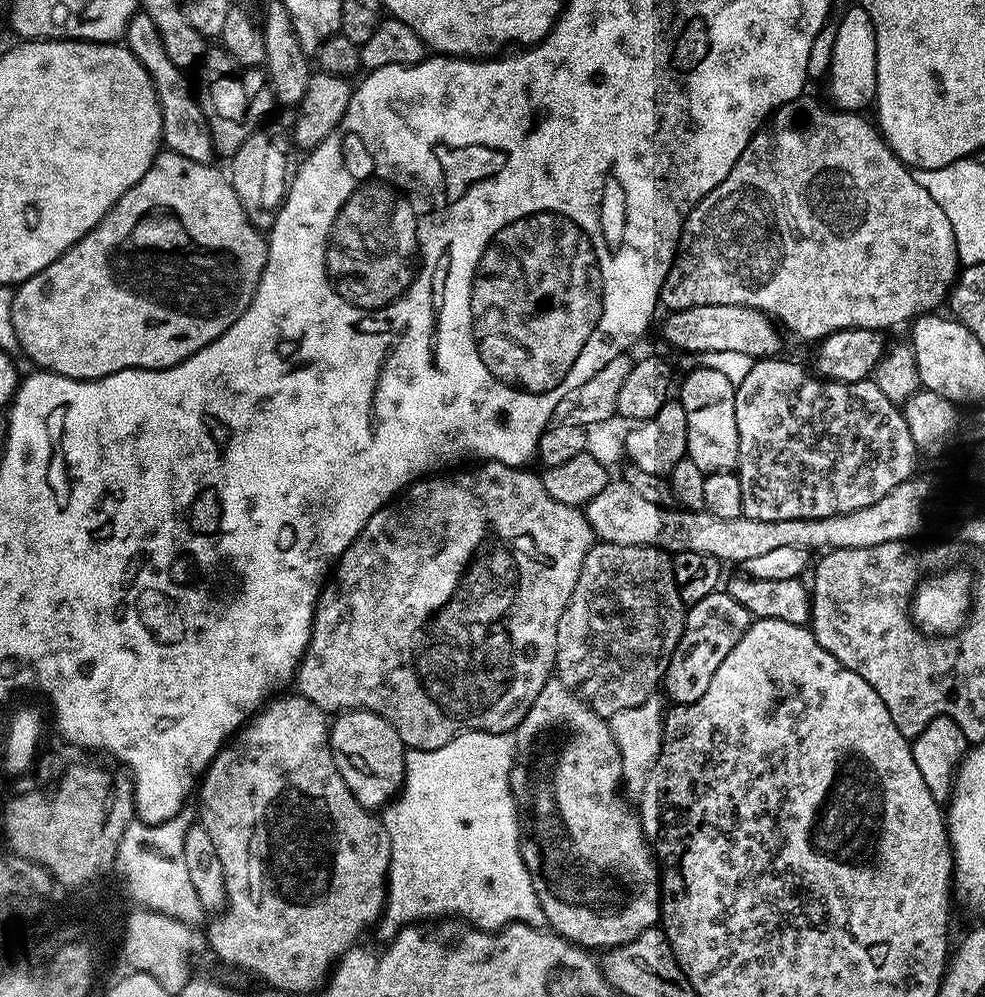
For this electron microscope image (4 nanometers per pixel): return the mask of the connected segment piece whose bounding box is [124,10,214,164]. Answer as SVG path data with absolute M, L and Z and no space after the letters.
M137 11L132 16L124 35L125 45L136 56L148 75L152 78L152 85L160 103L162 114L162 144L167 151L182 154L182 158L190 158L199 164L212 164L214 149L212 147L212 132L204 117L201 101L192 97L188 89L188 80L185 73L178 66L166 58L166 52L158 37L157 27L150 21L150 16L144 11Z

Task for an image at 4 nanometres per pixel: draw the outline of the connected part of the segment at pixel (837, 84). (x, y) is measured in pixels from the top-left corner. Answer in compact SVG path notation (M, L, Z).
M853 4L841 18L830 54L828 94L837 111L862 112L875 103L877 88L877 36L873 19L859 4Z

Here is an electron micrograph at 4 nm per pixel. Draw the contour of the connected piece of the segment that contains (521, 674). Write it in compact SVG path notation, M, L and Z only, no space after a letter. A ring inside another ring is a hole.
M480 462L469 468L472 468L469 472L457 471L452 474L457 476L449 480L447 475L440 474L409 484L392 503L378 509L370 522L366 522L358 538L340 555L330 579L320 589L312 633L304 657L296 667L294 688L299 695L317 704L326 714L345 710L376 712L398 730L398 738L402 738L408 750L417 748L429 752L446 746L446 742L461 732L512 732L519 726L534 698L538 698L542 686L553 675L558 622L574 594L574 582L578 582L578 574L582 574L582 562L586 562L586 554L594 543L592 527L583 511L558 502L558 498L550 498L543 479L537 473L535 476L528 472L532 470L491 462Z

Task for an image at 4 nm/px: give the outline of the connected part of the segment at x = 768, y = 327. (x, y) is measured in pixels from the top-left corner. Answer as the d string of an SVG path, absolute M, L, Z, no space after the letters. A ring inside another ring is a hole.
M690 306L686 310L669 311L664 320L664 340L673 344L680 352L717 352L718 350L734 350L738 354L746 354L753 358L772 358L780 348L781 329L772 317L746 306Z

